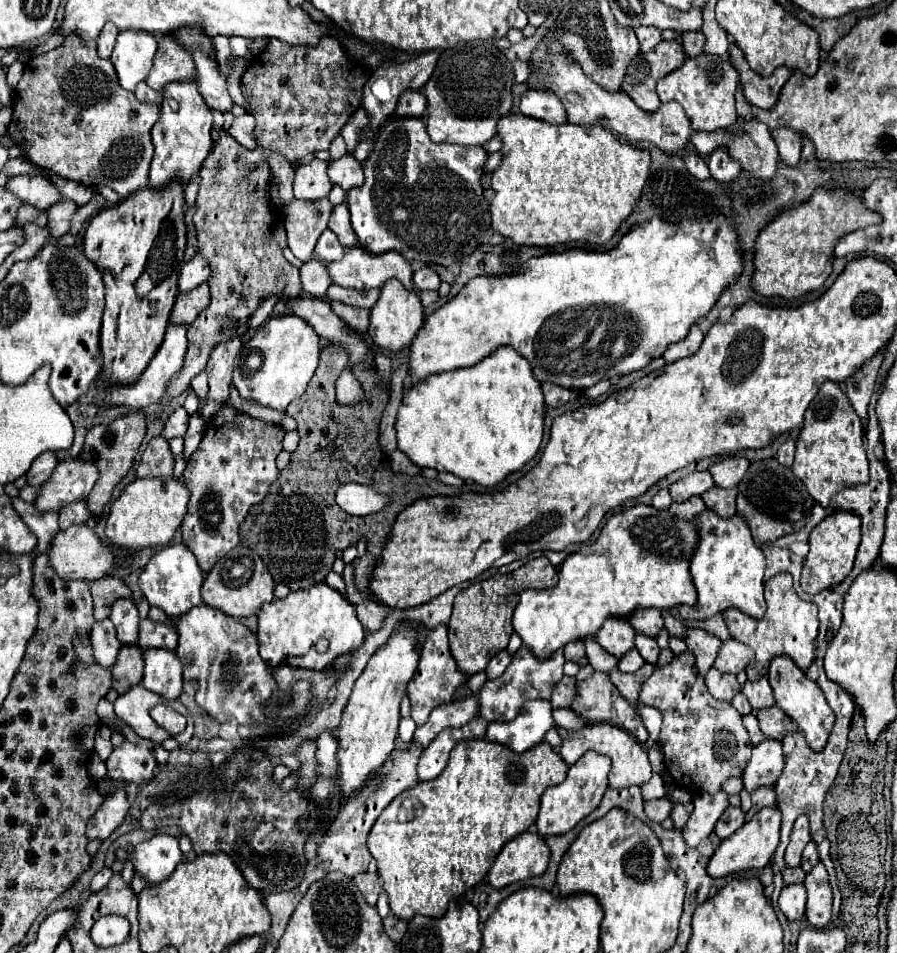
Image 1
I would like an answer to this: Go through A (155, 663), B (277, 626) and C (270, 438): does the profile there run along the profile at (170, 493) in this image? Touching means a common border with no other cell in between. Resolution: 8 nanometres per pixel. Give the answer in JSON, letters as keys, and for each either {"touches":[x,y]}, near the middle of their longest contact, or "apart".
{"A":"apart","B":"apart","C":{"touches":[187,503]}}

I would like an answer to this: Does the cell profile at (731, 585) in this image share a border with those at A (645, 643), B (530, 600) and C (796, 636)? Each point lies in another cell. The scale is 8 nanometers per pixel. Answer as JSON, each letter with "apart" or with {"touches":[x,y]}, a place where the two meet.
{"A":"apart","B":{"touches":[689,567]},"C":{"touches":[748,614]}}

